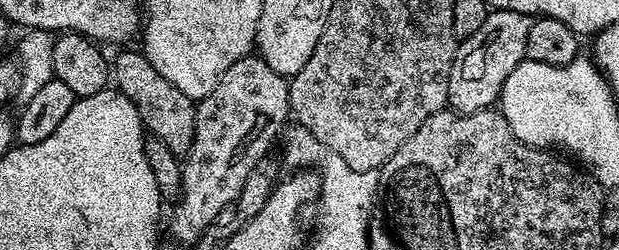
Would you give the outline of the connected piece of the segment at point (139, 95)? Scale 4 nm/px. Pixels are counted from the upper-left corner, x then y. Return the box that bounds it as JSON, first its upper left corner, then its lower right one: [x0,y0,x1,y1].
[112,48,196,156]

